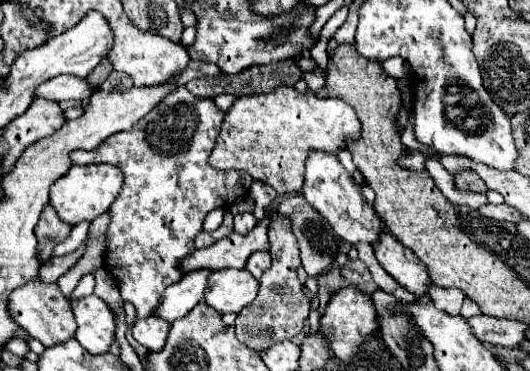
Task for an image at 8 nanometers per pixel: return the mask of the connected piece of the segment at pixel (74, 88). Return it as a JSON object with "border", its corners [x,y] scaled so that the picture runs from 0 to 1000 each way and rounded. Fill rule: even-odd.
{"border":[[[106,205],[102,216],[87,216],[68,232],[64,264],[91,264],[102,275],[117,270],[158,270],[174,259],[177,237],[166,232],[162,216],[143,216],[143,205]]]}

